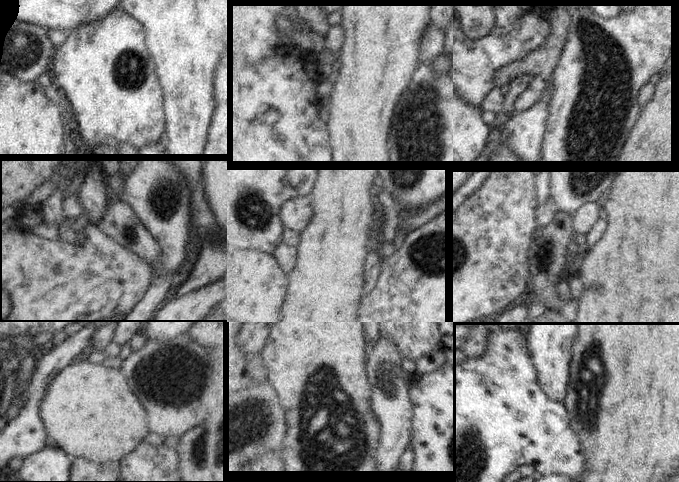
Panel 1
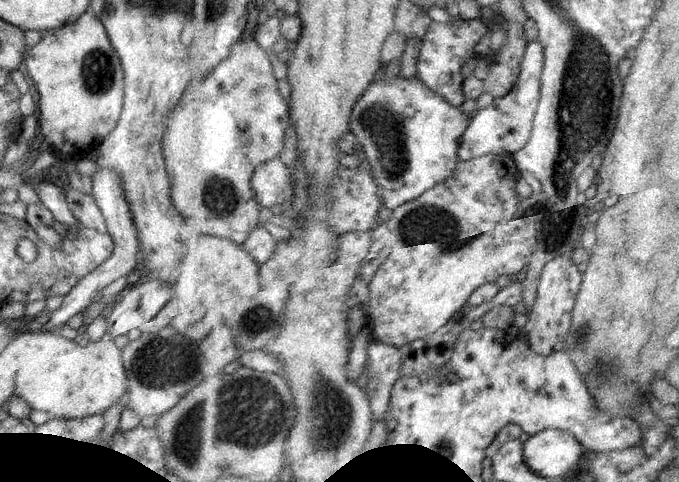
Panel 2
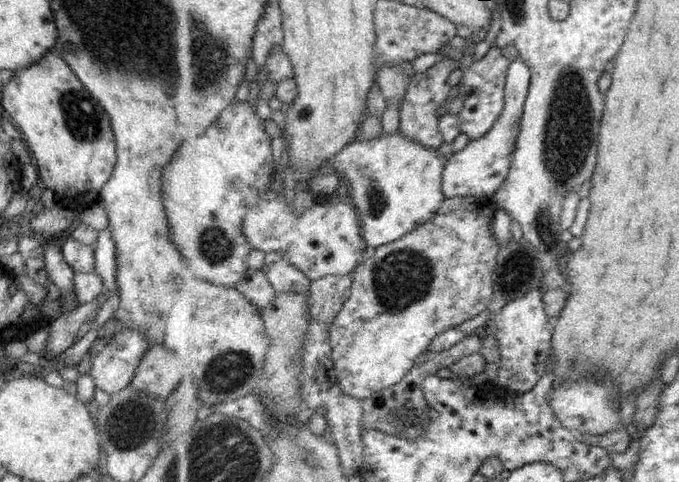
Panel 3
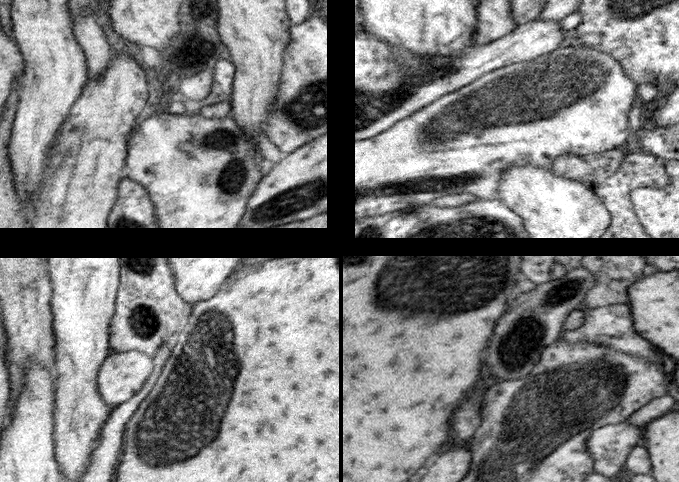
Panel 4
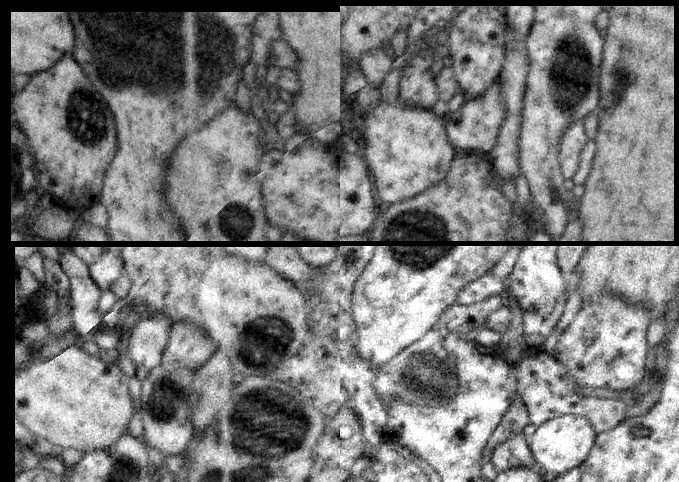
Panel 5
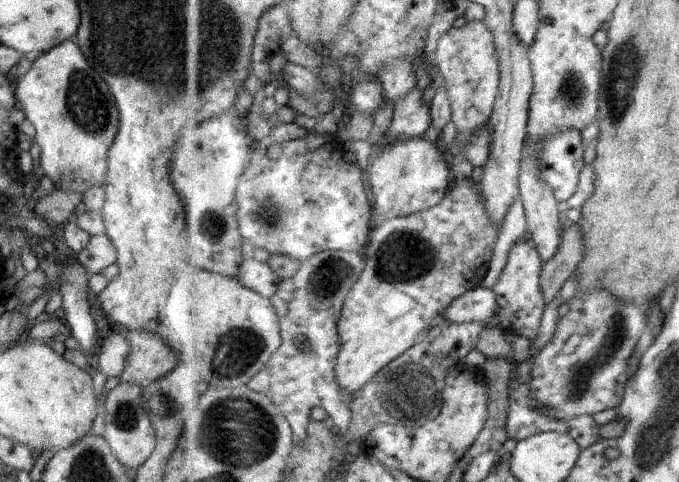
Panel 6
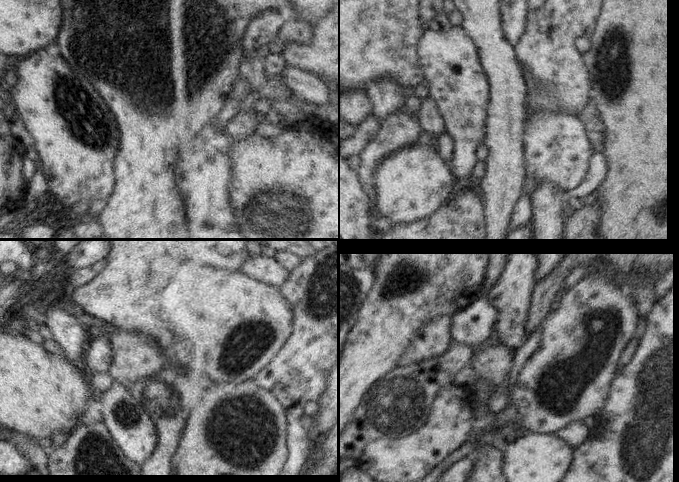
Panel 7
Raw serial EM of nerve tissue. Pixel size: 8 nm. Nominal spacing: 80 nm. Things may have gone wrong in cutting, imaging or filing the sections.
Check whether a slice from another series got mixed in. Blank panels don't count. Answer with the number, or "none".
4

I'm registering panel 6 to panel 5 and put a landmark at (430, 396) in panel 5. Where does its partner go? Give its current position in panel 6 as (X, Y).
(412, 411)

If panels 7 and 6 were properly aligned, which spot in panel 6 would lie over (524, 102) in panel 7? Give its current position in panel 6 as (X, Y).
(531, 102)

